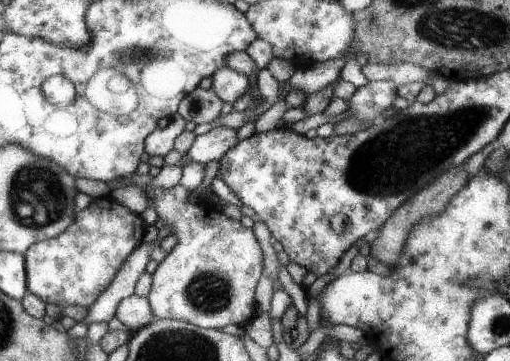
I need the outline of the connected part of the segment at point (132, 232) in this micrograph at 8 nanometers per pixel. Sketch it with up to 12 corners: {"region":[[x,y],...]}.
{"region":[[91,199],[28,247],[27,292],[88,308],[146,225]]}

